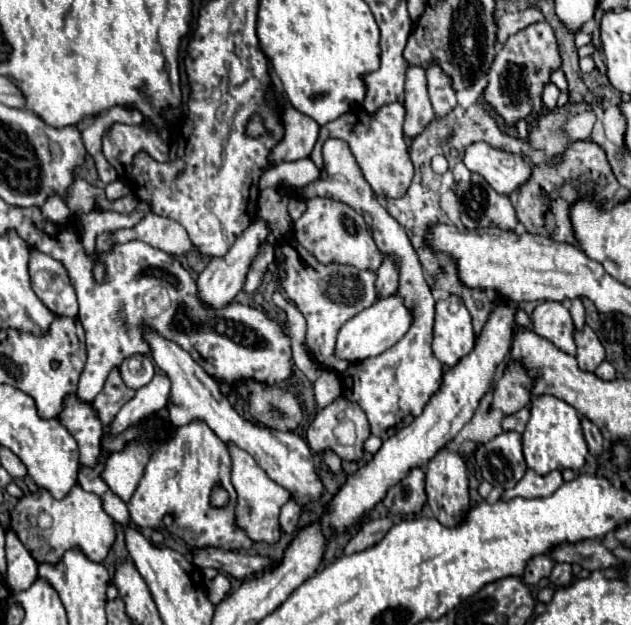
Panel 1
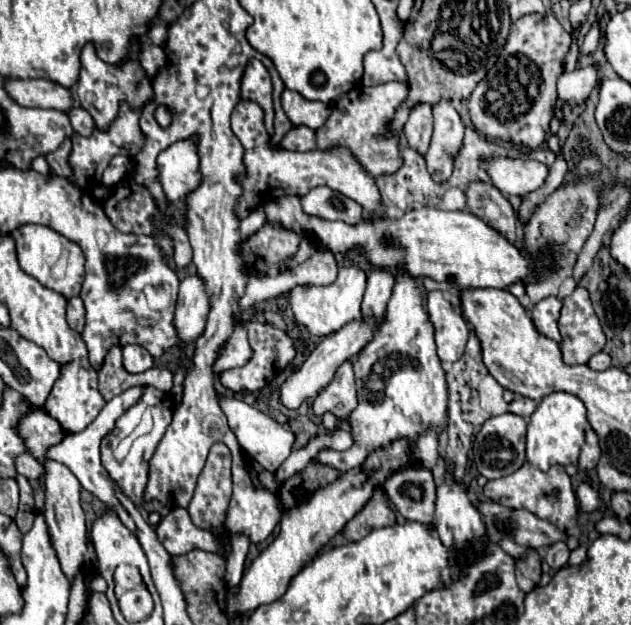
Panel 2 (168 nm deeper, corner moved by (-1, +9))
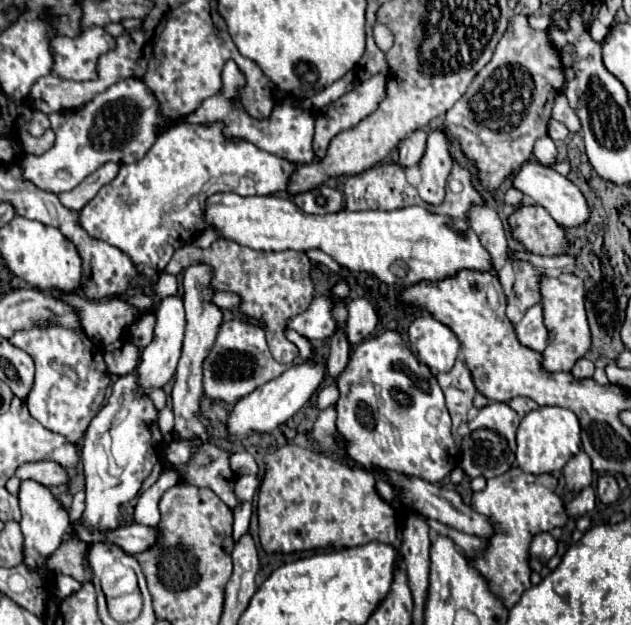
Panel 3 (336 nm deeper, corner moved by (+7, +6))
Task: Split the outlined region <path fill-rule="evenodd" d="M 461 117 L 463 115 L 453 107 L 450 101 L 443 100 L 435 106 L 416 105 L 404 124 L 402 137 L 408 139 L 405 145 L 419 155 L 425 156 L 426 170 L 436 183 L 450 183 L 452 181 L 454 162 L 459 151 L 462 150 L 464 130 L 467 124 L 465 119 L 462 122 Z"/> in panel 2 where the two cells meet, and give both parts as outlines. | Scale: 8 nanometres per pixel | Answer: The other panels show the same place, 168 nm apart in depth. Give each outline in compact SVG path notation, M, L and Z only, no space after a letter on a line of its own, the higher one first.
M440 101L433 106L433 135L425 156L426 170L436 183L450 183L454 162L462 150L465 119L450 101Z
M418 104L412 109L411 115L407 122L404 124L403 128L403 139L406 137L408 141L405 142L405 145L412 148L419 155L426 156L428 152L431 139L433 135L433 106L428 104Z

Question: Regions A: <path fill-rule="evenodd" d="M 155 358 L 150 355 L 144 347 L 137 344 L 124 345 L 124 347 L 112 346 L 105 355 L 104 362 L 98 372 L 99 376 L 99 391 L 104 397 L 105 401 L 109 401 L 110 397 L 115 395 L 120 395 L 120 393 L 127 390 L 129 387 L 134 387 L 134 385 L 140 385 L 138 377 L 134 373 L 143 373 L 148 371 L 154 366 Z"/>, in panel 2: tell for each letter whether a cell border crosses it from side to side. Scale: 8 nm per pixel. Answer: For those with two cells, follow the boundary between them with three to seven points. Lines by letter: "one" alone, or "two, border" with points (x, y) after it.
A: two, border (121, 347), (123, 366), (133, 373)

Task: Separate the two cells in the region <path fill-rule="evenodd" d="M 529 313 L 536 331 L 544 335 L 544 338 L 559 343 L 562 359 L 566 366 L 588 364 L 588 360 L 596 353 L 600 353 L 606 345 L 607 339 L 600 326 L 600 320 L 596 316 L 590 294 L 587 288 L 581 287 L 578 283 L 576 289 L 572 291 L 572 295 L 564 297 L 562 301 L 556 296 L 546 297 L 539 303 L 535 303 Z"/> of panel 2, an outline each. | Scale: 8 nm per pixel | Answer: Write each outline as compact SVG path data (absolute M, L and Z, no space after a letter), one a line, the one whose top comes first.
M578 283L576 284L576 289L572 291L572 295L568 295L562 299L558 329L561 336L559 346L566 366L588 364L588 360L596 355L596 353L600 353L607 342L606 336L604 336L602 327L600 326L600 320L596 316L590 294L587 288L581 287Z
M550 296L535 303L535 306L529 310L536 331L544 335L544 338L552 339L555 343L559 343L561 340L558 329L560 308L562 308L562 301L556 296Z

